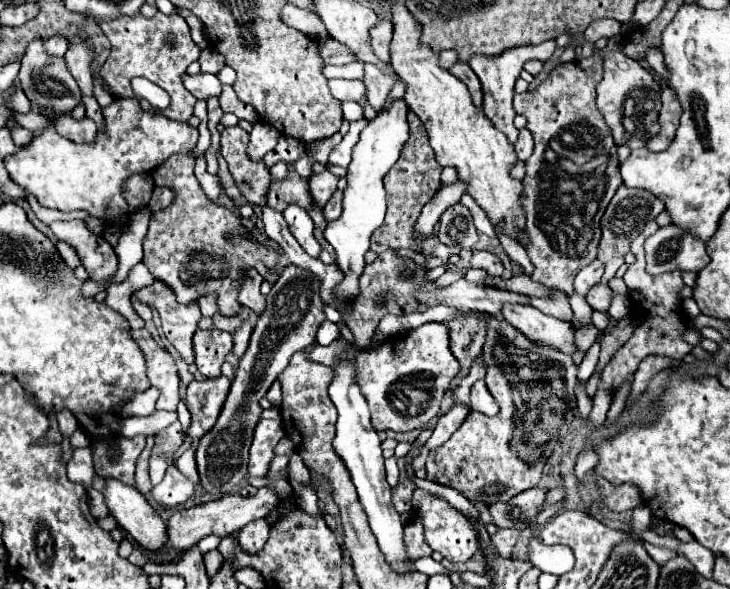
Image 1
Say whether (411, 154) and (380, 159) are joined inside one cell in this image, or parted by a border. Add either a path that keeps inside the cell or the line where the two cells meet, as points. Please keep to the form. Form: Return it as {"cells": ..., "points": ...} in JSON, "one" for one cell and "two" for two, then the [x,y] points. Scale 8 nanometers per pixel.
{"cells":"two","points":[[386,199],[383,179],[390,171],[390,168],[393,168],[394,164],[398,161],[403,145],[406,143],[407,137],[409,137],[408,115]]}

